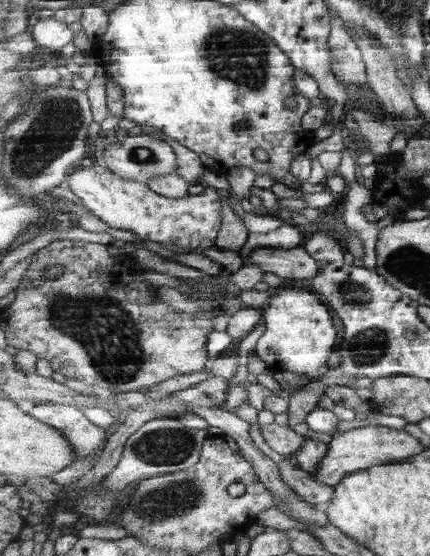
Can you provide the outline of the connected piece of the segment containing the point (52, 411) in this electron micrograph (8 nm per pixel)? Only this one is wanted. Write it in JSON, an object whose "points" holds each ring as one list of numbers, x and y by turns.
{"points":[[33,404,28,412,62,432,70,444,74,444,75,462,91,459,92,469,103,458,104,448,109,442,106,429,96,426,86,418,82,408,66,404]]}

